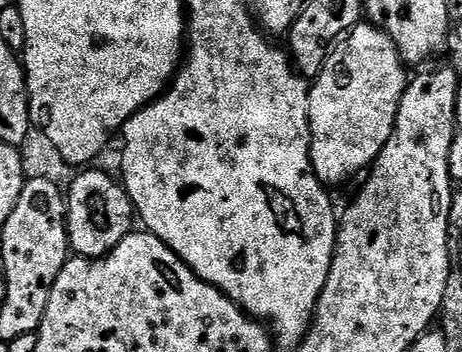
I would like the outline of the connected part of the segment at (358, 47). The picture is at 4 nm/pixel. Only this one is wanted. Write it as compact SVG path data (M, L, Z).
M366 20L352 27L350 33L331 49L324 68L310 86L310 163L314 175L320 179L323 186L335 188L334 186L340 185L341 182L348 181L353 174L361 175L373 166L384 144L388 144L392 136L400 100L406 91L406 70L407 63L403 62L401 54L394 47L394 41L386 35L382 27Z

